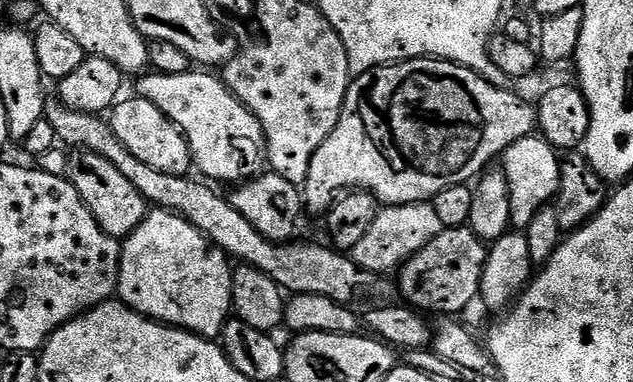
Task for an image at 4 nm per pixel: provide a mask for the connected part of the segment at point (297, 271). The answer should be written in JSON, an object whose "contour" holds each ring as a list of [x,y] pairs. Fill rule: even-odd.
{"contour":[[[59,101],[45,102],[44,113],[50,125],[54,125],[57,140],[65,148],[89,151],[96,153],[98,157],[104,157],[114,165],[114,169],[118,169],[118,173],[122,173],[122,177],[126,177],[126,181],[130,181],[130,185],[134,185],[134,189],[138,189],[138,193],[142,193],[145,203],[161,211],[181,215],[215,247],[222,248],[229,260],[262,269],[262,273],[270,276],[285,292],[292,295],[330,297],[335,303],[352,305],[355,304],[355,299],[360,299],[375,289],[377,276],[364,271],[345,252],[328,245],[323,247],[320,243],[271,243],[266,237],[262,237],[262,233],[258,233],[258,229],[254,229],[254,225],[250,225],[250,221],[246,221],[246,217],[242,217],[242,213],[238,213],[238,209],[234,209],[231,198],[224,196],[223,199],[215,191],[215,186],[199,178],[192,179],[188,175],[158,173],[158,169],[150,169],[146,161],[138,161],[138,157],[134,157],[134,153],[130,153],[130,149],[126,149],[126,145],[118,141],[107,118],[90,111],[75,111]]]}

